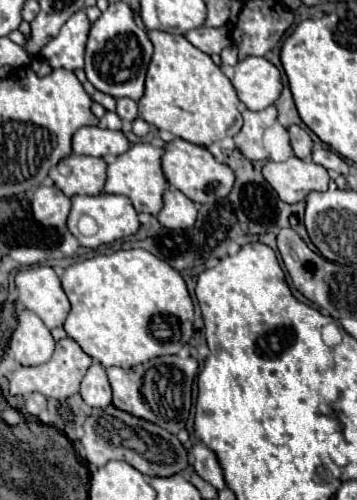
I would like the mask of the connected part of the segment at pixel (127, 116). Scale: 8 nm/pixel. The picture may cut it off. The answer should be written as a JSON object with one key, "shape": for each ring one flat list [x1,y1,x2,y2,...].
{"shape":[[117,99,117,115,121,121,135,121,137,115,137,103,133,99]]}

